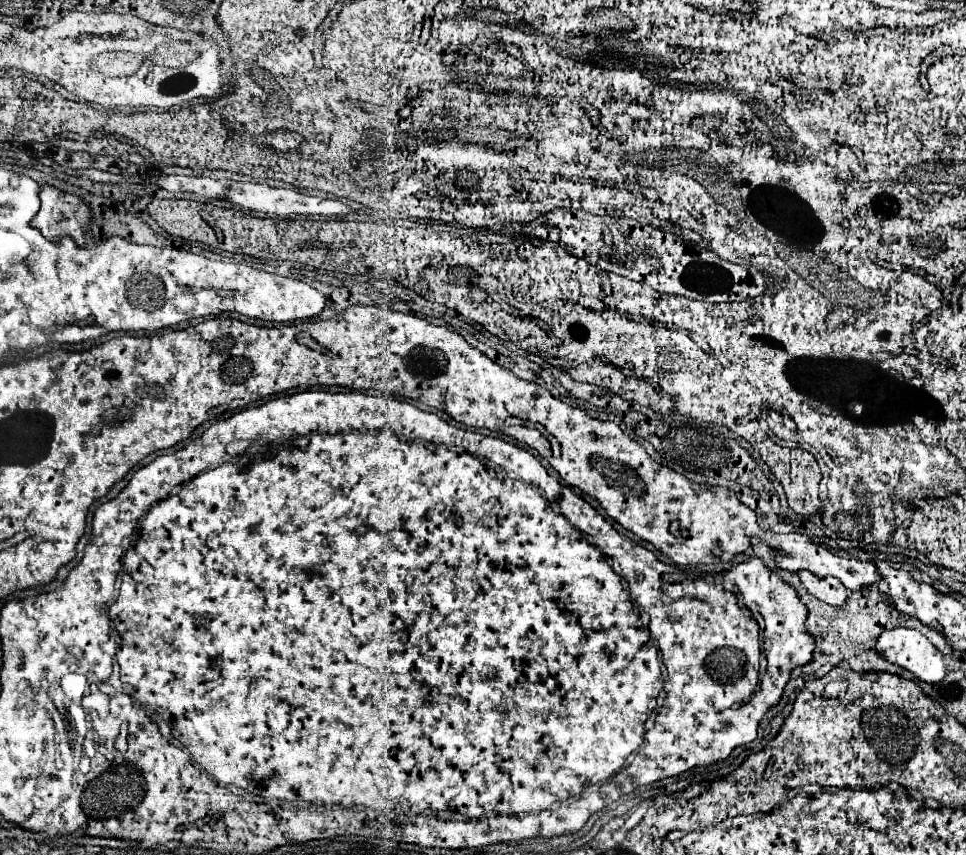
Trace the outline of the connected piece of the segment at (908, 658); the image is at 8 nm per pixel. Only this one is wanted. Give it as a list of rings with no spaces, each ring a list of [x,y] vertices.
[[[896,627],[884,631],[876,641],[876,651],[920,681],[940,683],[946,675],[942,653],[916,629]]]

